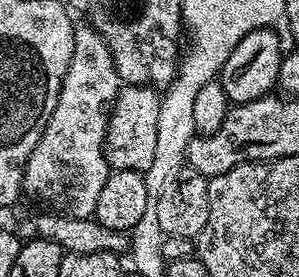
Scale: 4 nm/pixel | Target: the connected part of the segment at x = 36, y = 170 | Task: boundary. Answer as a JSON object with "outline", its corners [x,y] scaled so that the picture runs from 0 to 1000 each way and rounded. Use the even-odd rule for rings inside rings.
{"outline":[[[247,97],[237,224],[184,397],[84,588],[77,693],[87,711],[211,780],[311,780],[344,657],[358,657],[371,617],[351,567],[351,473],[365,451],[365,394],[408,303],[371,181],[321,101]]]}

